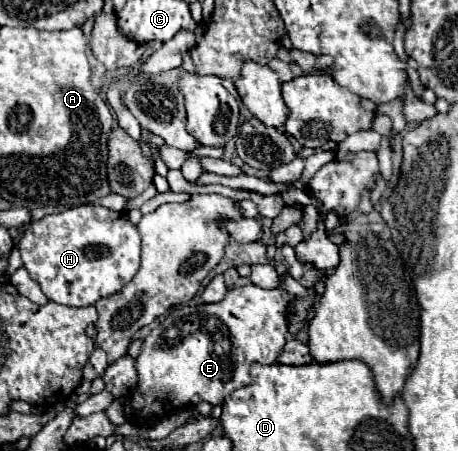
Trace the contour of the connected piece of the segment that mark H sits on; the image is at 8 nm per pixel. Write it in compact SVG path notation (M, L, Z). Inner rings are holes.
M83 204L69 208L61 214L51 214L41 220L33 220L19 242L21 260L29 276L41 286L43 294L59 304L67 306L91 306L103 296L111 296L123 288L131 276L139 270L139 250L141 240L137 228L127 220L125 212L111 212L103 206Z

